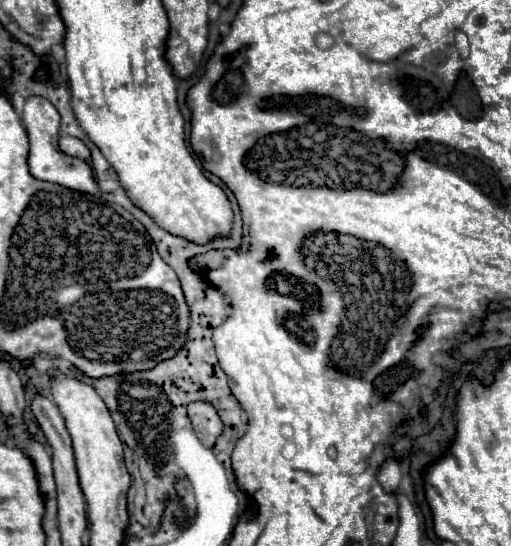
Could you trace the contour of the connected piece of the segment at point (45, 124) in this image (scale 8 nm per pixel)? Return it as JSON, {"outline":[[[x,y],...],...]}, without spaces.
{"outline":[[[27,97],[25,109],[23,109],[23,125],[29,137],[29,169],[31,175],[49,181],[49,183],[59,183],[63,187],[81,191],[81,193],[97,193],[97,183],[91,167],[81,161],[81,159],[71,159],[69,155],[63,155],[59,151],[57,139],[59,139],[59,113],[57,109],[43,97]]]}

